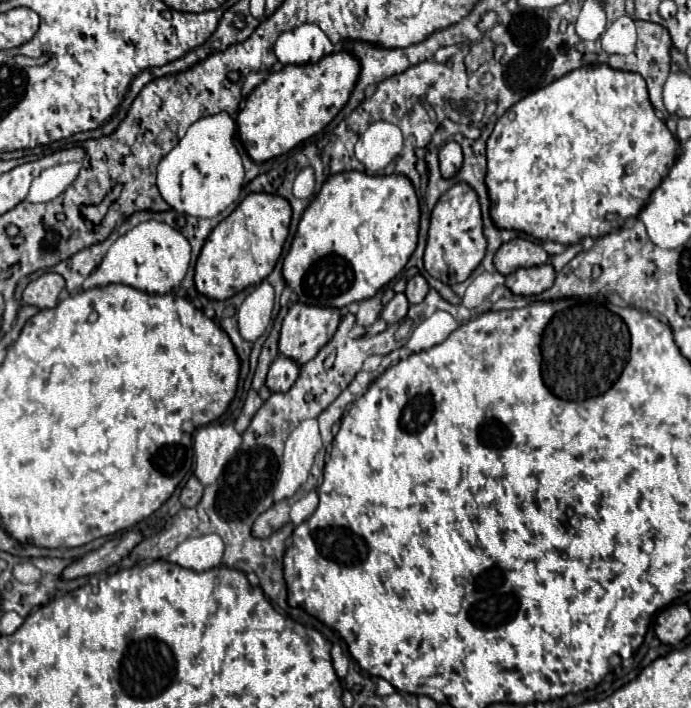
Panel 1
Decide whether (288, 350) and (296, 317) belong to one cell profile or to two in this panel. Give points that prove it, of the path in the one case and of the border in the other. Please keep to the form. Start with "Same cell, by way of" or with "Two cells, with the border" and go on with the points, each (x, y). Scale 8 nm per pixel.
Same cell, by way of (285, 331)

